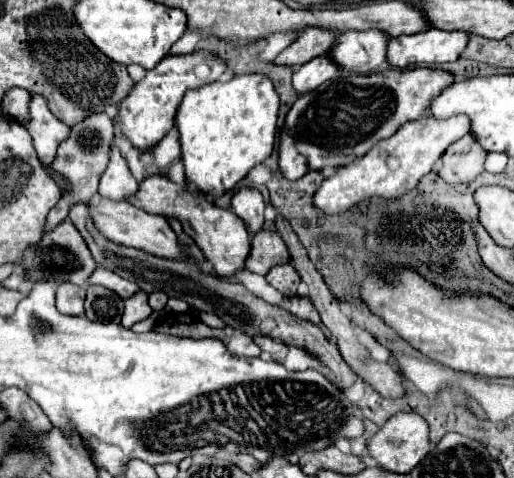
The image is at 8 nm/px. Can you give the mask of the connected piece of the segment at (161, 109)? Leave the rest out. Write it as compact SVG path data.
M193 52L185 56L165 56L155 68L147 70L147 76L133 86L133 90L119 102L117 128L133 144L135 150L147 152L153 148L175 124L175 108L187 90L201 88L205 84L217 82L223 78L227 66L223 60L209 52Z

